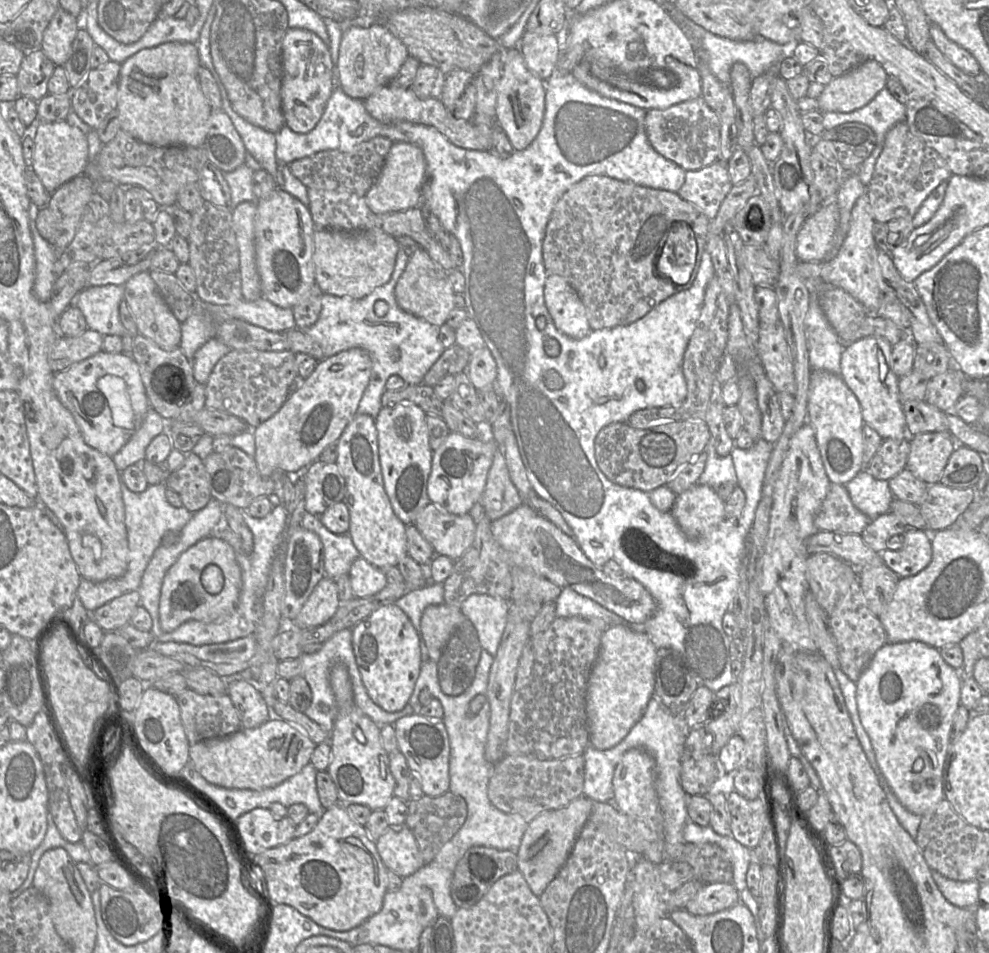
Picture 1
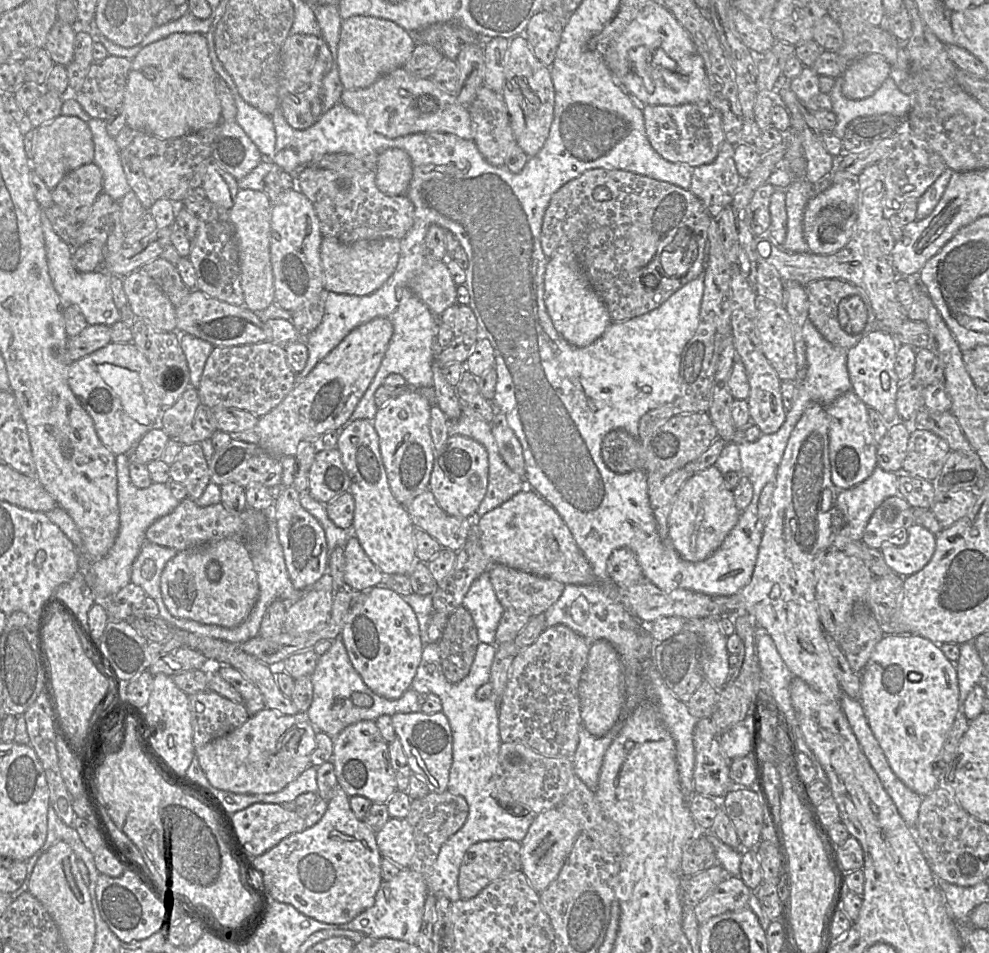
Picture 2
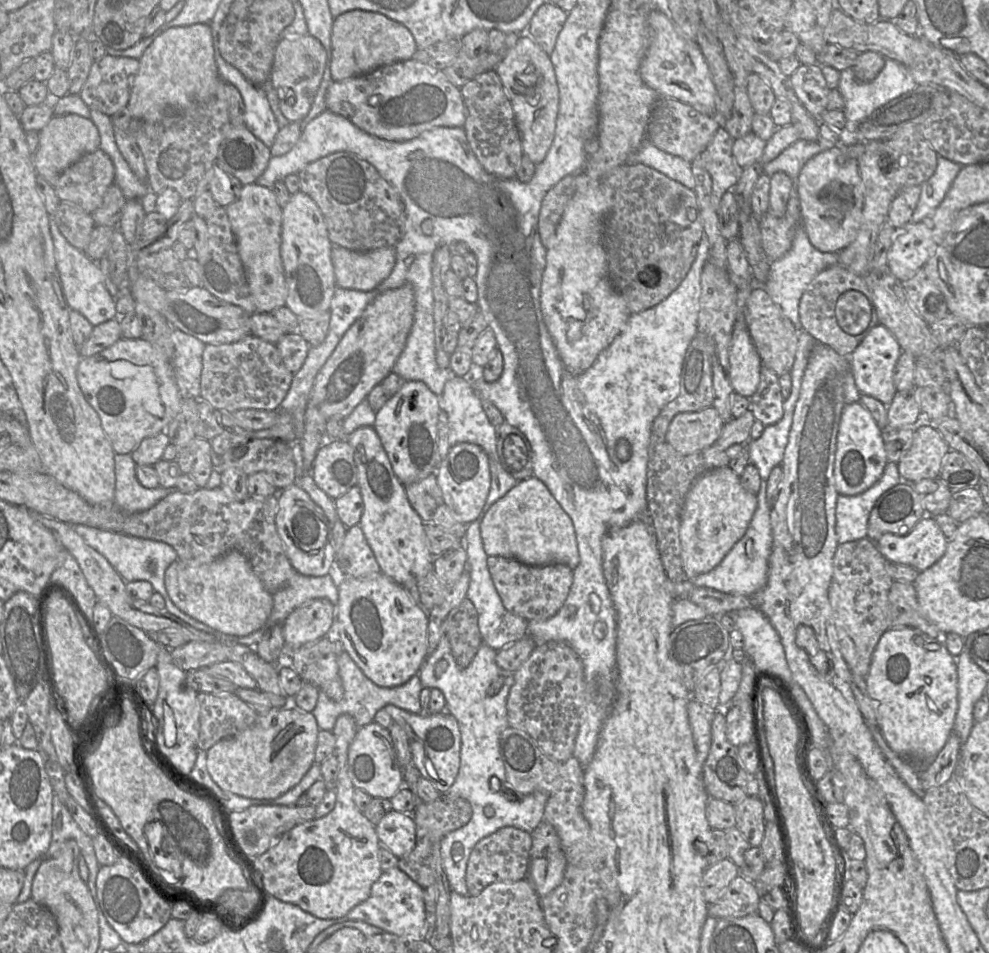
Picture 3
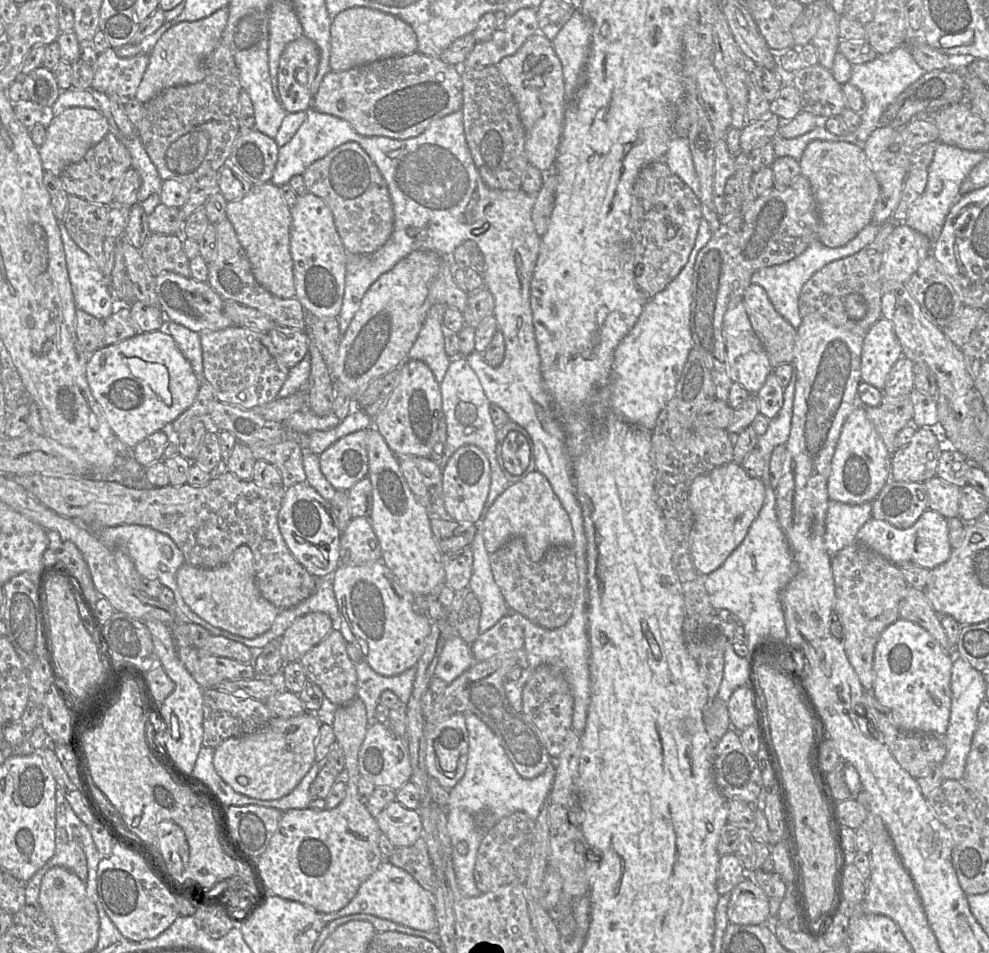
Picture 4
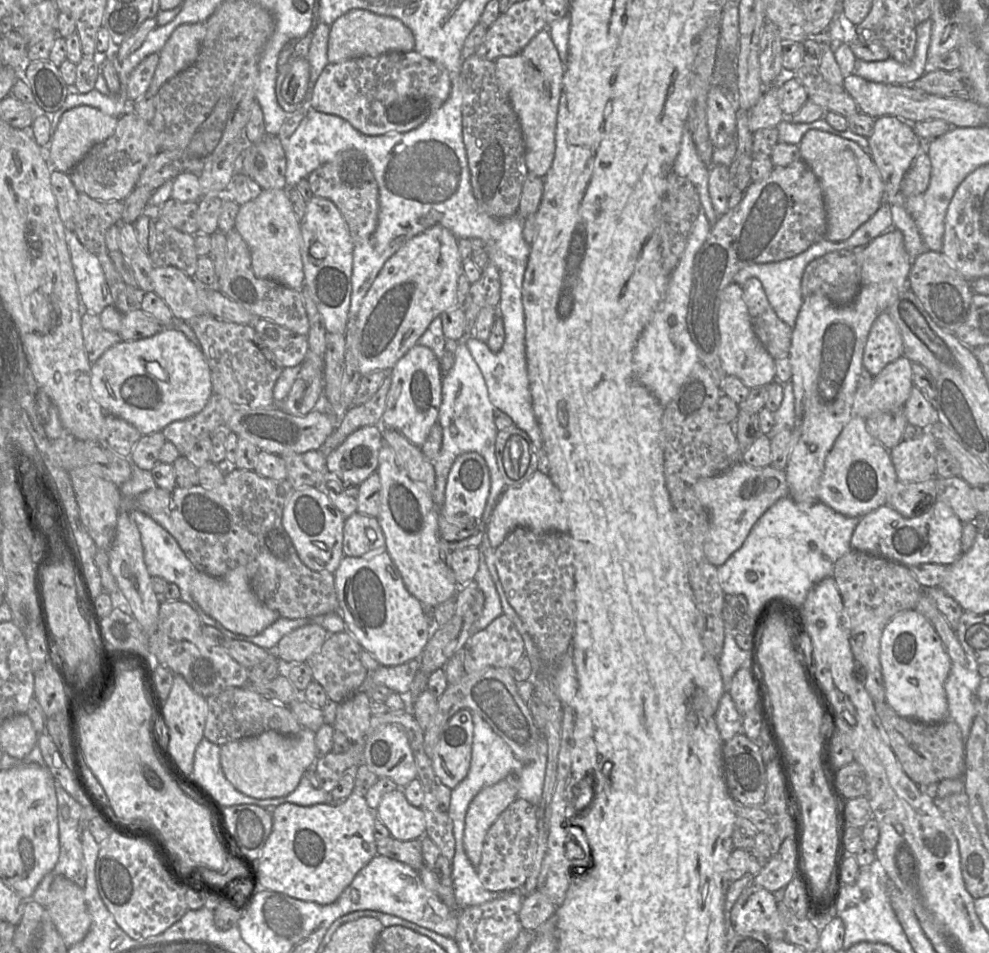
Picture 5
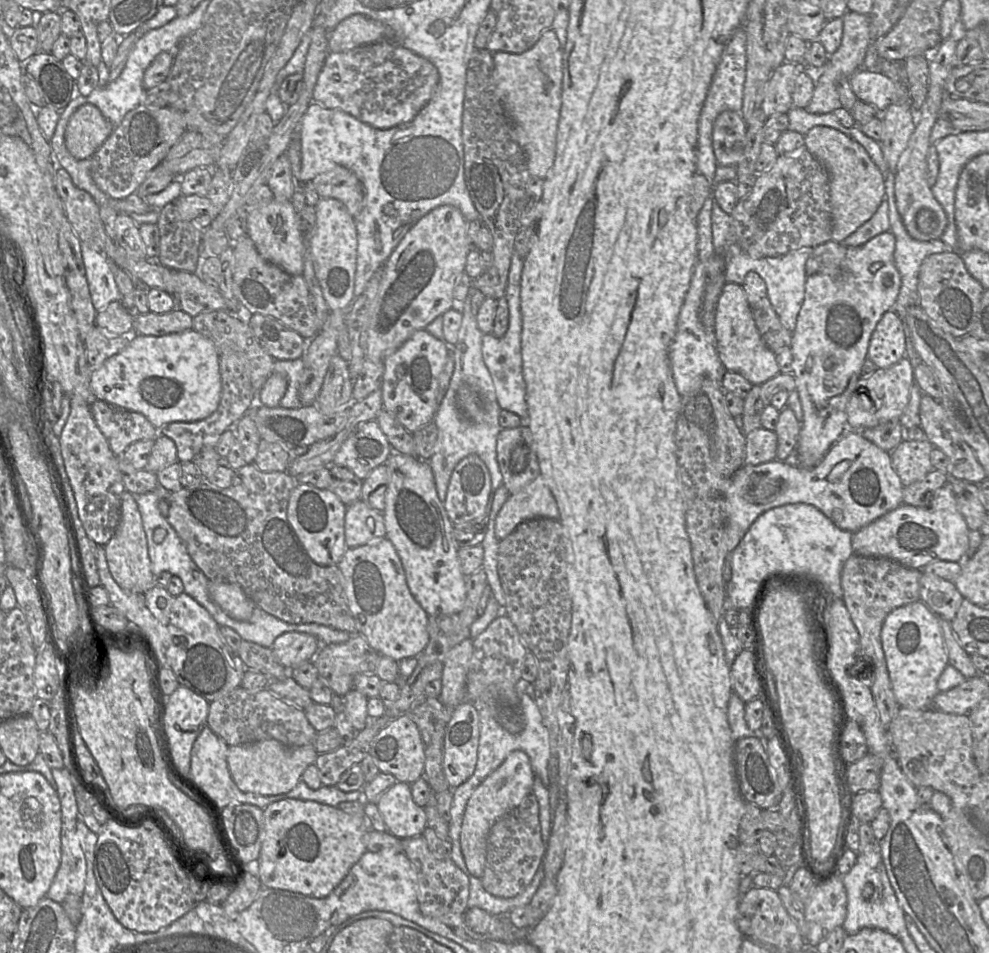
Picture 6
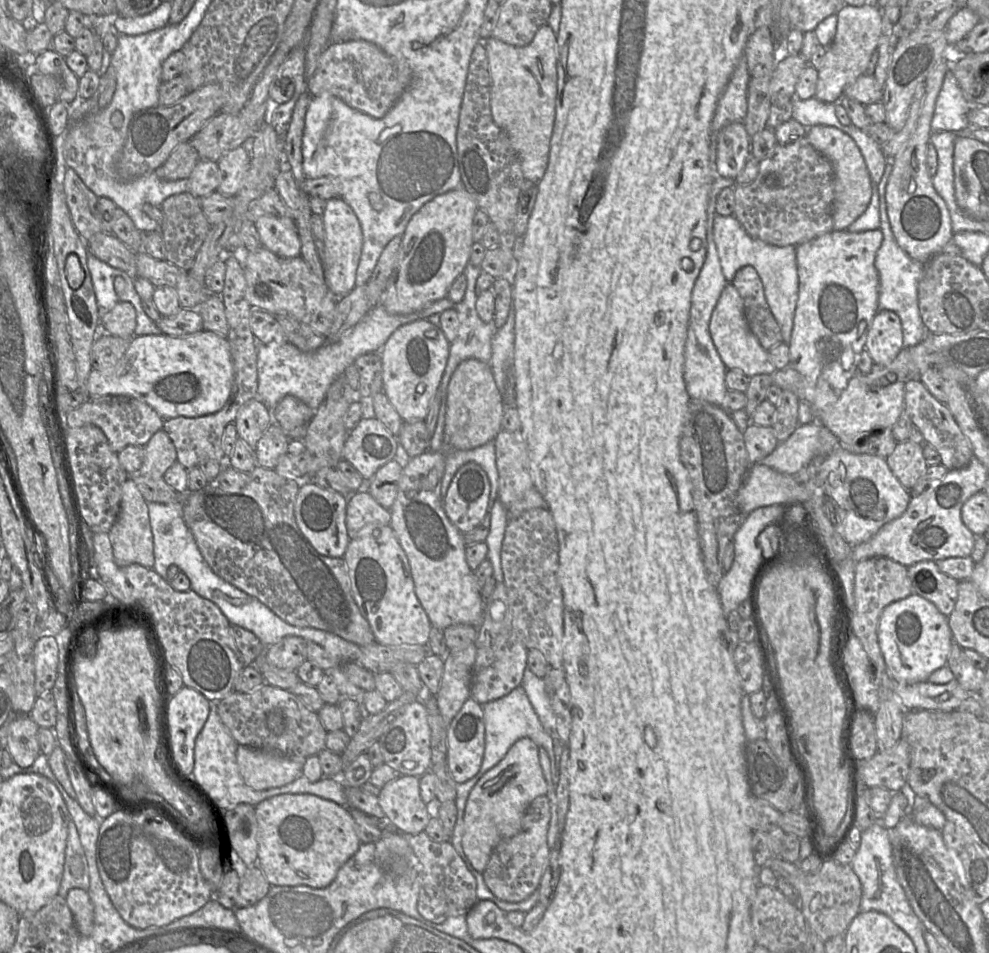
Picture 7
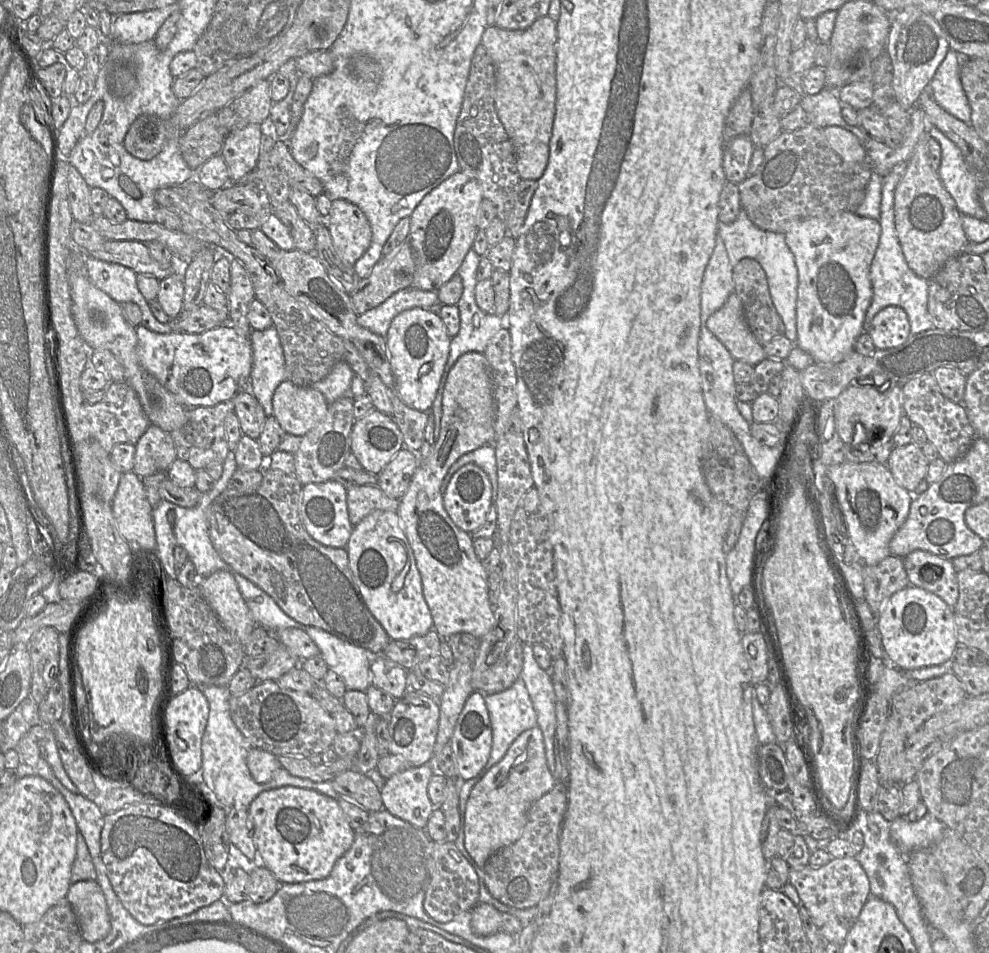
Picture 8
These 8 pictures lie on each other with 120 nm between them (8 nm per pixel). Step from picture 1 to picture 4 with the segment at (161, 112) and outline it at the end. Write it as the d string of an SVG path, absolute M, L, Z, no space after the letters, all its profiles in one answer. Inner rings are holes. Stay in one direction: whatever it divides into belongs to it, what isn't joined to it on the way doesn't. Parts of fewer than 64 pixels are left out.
M228 6L206 18L193 22L180 22L168 29L149 54L149 65L135 98L146 103L166 88L201 82L205 77L206 59L222 42L222 33L227 25L227 20Z

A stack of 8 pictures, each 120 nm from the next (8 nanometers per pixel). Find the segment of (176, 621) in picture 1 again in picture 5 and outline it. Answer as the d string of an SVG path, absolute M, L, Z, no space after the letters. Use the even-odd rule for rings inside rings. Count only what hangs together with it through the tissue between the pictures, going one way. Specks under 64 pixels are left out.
M237 566L222 577L212 577L196 572L190 582L193 600L210 617L220 622L233 633L255 636L273 624L280 615L266 607L253 592L244 566Z

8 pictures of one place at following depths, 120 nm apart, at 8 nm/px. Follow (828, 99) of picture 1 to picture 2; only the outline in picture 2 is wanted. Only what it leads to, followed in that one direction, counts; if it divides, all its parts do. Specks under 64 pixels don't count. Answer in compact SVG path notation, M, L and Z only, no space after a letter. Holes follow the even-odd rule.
M876 53L851 61L842 74L842 93L851 100L861 100L874 94L890 76L891 65Z

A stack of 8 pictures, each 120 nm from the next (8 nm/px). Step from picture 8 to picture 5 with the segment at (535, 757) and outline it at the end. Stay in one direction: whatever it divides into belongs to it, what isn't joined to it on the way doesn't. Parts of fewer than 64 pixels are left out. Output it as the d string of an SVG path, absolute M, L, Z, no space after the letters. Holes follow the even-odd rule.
M508 775L503 780L483 788L471 801L464 828L464 849L477 868L482 856L488 830L499 815L517 799L519 781L516 775Z

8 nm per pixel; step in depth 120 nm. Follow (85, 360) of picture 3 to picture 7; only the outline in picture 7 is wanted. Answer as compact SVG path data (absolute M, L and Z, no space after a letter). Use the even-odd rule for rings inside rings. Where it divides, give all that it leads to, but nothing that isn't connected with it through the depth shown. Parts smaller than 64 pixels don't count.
M201 330L189 335L133 336L113 370L91 370L86 391L90 396L126 396L151 406L164 420L178 416L199 417L219 411L233 385L234 370L226 337Z

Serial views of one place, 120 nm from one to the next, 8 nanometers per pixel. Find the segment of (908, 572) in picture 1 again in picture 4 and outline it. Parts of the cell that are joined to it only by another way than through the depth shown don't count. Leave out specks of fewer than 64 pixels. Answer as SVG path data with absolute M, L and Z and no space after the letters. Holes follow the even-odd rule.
M927 509L914 525L899 529L887 521L870 518L858 531L857 541L880 554L895 565L917 564L934 569L945 563L951 556L947 519L940 513Z

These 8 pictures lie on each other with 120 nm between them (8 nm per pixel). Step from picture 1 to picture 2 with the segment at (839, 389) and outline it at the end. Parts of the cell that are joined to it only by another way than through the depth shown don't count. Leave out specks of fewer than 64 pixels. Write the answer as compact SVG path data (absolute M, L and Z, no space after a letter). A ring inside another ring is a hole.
M852 391L825 406L829 419L829 460L831 479L838 490L849 489L866 480L877 467L877 448L866 404Z

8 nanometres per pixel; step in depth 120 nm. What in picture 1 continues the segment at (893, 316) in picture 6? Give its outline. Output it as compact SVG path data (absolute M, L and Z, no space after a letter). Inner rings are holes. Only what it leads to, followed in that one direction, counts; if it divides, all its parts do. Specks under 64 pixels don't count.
M867 336L845 346L841 356L840 376L857 397L864 424L873 428L883 439L910 439L899 394L899 377L892 367L892 345L881 336Z

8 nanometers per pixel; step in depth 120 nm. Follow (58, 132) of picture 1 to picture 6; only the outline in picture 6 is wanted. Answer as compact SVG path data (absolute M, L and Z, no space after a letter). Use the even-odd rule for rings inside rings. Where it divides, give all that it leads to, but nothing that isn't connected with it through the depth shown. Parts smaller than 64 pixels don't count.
M92 104L80 106L65 130L65 145L76 159L90 158L112 134L112 123Z

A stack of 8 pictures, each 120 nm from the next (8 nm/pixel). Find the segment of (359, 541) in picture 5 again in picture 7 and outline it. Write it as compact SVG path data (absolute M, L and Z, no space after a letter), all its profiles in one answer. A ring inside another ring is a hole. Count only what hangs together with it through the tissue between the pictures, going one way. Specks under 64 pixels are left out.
M367 489L359 490L348 497L346 507L346 529L350 539L370 523L390 524L390 511L378 504Z

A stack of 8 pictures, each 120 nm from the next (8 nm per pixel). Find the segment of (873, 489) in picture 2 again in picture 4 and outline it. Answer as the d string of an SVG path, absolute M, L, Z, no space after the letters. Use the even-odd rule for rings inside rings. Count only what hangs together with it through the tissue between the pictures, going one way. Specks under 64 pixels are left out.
M829 500L824 544L831 556L857 541L857 533L872 518L872 510L872 502L847 504Z

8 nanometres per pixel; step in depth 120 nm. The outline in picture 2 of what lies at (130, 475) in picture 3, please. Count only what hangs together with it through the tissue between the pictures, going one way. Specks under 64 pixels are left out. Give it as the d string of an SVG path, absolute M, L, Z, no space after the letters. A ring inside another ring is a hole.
M125 454L115 456L117 471L117 495L119 507L119 532L109 552L91 563L94 572L92 591L95 603L109 599L131 582L132 565L146 541L147 529L159 518L171 513L179 504L168 483L152 483L147 488L136 487L130 478L131 459Z

